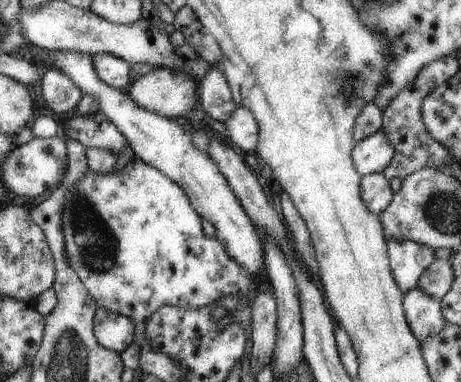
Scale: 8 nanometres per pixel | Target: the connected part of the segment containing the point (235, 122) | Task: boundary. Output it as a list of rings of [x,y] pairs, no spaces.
[[[238,106],[232,110],[232,116],[222,122],[226,131],[226,142],[242,149],[246,154],[253,154],[258,139],[258,128],[250,110]]]

